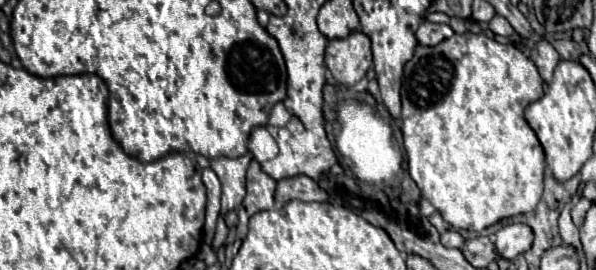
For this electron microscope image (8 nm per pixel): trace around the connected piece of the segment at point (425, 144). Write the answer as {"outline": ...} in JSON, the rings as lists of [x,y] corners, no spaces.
{"outline":[[[454,34],[448,40],[442,40],[438,46],[418,46],[414,52],[414,58],[406,62],[404,66],[404,80],[402,80],[402,134],[404,134],[404,148],[408,154],[408,164],[410,164],[410,176],[422,190],[422,196],[442,214],[442,218],[452,224],[456,230],[466,228],[466,230],[484,230],[502,218],[510,218],[516,214],[532,212],[536,204],[540,202],[542,196],[542,180],[544,180],[544,152],[542,146],[534,134],[534,130],[528,126],[524,120],[524,110],[530,102],[536,102],[538,98],[544,96],[544,80],[538,74],[538,68],[534,62],[524,56],[514,44],[500,44],[484,34]]]}

